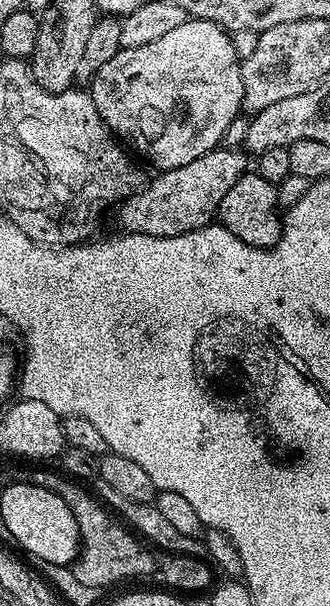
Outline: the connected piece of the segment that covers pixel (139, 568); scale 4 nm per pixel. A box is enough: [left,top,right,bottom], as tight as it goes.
[27,465,158,589]

